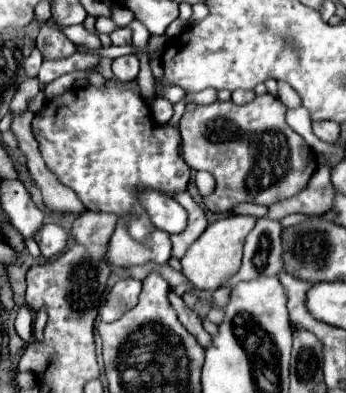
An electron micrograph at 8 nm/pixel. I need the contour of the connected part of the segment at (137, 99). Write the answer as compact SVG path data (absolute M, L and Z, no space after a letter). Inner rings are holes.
M105 82L105 90L99 90L95 86L71 88L65 94L53 98L47 108L35 116L33 128L37 130L37 142L47 168L55 172L59 180L79 196L87 210L113 212L117 216L129 214L131 210L139 214L139 218L133 218L129 222L131 236L139 242L145 242L153 224L135 198L135 186L143 184L169 196L175 196L177 192L187 188L191 168L177 156L179 132L171 124L161 126L153 122L149 106L135 90L121 90L111 82Z

